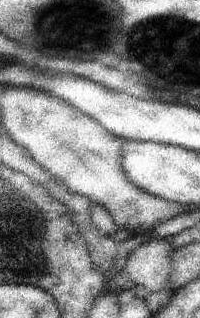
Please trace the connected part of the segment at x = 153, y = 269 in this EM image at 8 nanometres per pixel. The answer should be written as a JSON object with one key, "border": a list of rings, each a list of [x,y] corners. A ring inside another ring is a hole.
{"border":[[[156,238],[144,242],[130,252],[124,272],[150,293],[168,288],[172,271],[172,246],[167,239]]]}

